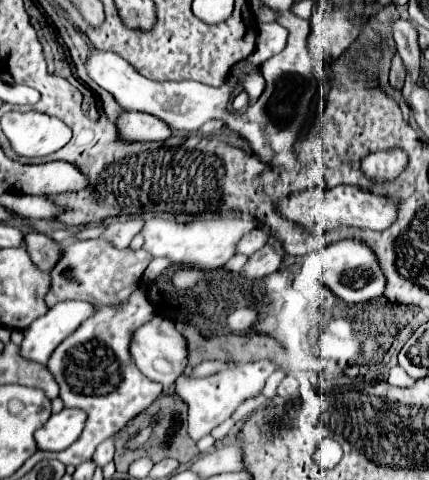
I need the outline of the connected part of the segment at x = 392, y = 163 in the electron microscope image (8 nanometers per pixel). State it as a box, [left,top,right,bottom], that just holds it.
[363,149,407,181]

